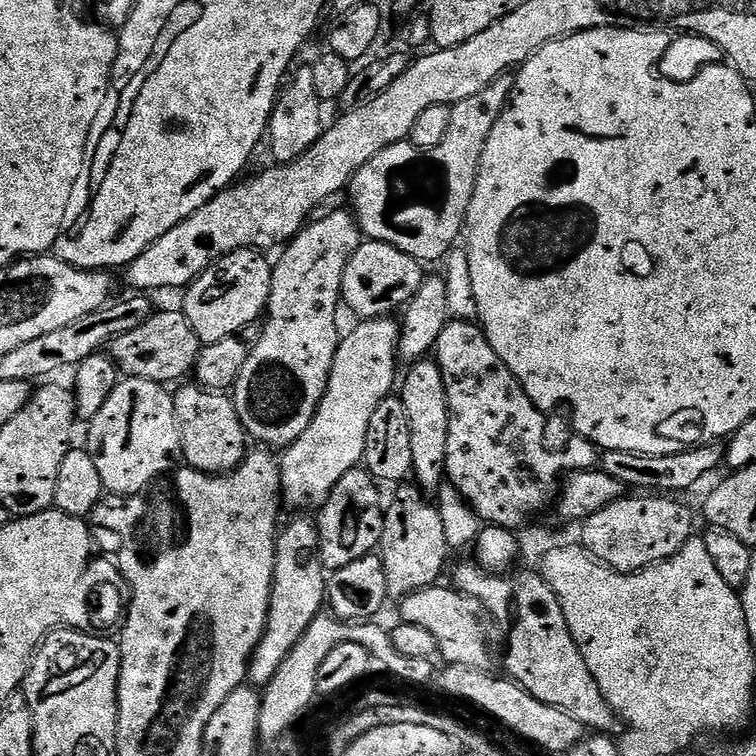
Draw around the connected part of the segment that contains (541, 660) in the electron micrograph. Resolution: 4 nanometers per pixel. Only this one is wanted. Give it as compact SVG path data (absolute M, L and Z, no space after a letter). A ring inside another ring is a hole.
M479 563L460 564L456 568L455 587L466 596L473 596L485 613L509 620L512 629L508 632L508 653L504 656L503 671L525 688L538 702L554 706L570 718L578 718L585 729L596 734L612 734L621 727L622 721L615 710L606 702L586 658L578 650L566 626L566 614L562 614L562 602L550 590L539 571L520 572L513 580L497 578L480 567Z

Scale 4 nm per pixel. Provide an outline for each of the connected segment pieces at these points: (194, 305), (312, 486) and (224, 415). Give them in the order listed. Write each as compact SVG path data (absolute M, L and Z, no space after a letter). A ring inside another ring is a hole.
M251 248L226 254L192 281L183 293L184 317L205 345L243 333L247 324L254 323L256 319L259 321L265 315L272 293L272 264L264 256L267 255Z
M392 318L360 320L352 333L341 339L334 366L316 416L302 434L279 457L282 500L292 510L318 510L346 473L361 467L366 450L370 418L398 384L396 364L400 346L400 324Z
M195 382L188 383L180 386L185 388L175 389L172 398L174 418L178 418L178 430L182 434L183 463L212 476L231 474L250 451L250 437L238 418L235 399L228 394L209 392Z

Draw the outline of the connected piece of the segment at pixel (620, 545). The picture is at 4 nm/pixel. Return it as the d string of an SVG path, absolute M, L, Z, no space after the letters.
M630 494L623 500L606 506L606 510L598 510L598 514L588 517L583 521L579 543L607 568L615 572L641 572L642 569L652 564L661 564L668 560L690 539L693 539L692 512L684 504L679 504L679 499L669 498L664 494Z

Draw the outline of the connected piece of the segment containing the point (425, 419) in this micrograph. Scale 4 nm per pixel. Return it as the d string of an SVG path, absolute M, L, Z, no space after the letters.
M425 358L413 363L409 368L412 369L405 380L403 377L398 396L403 400L406 414L410 418L410 451L414 453L412 476L421 492L436 494L446 480L446 442L450 434L446 382L435 359Z

